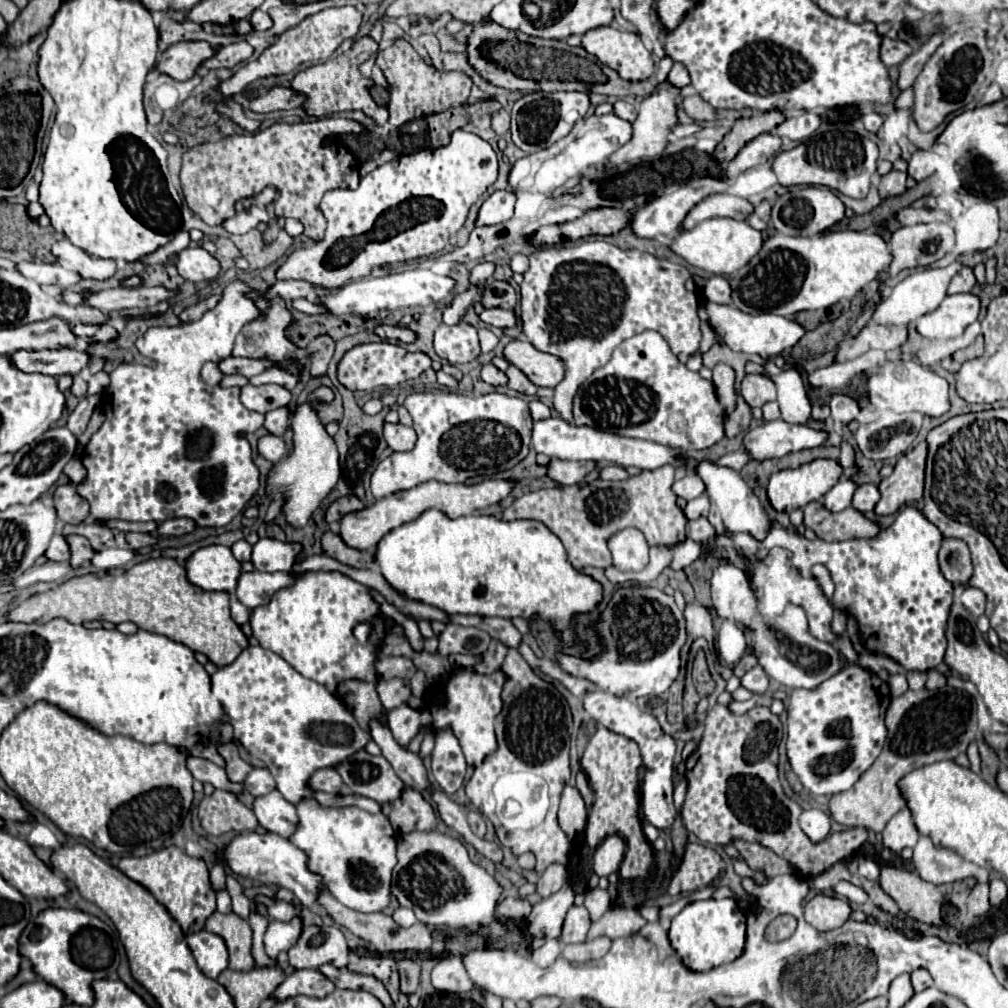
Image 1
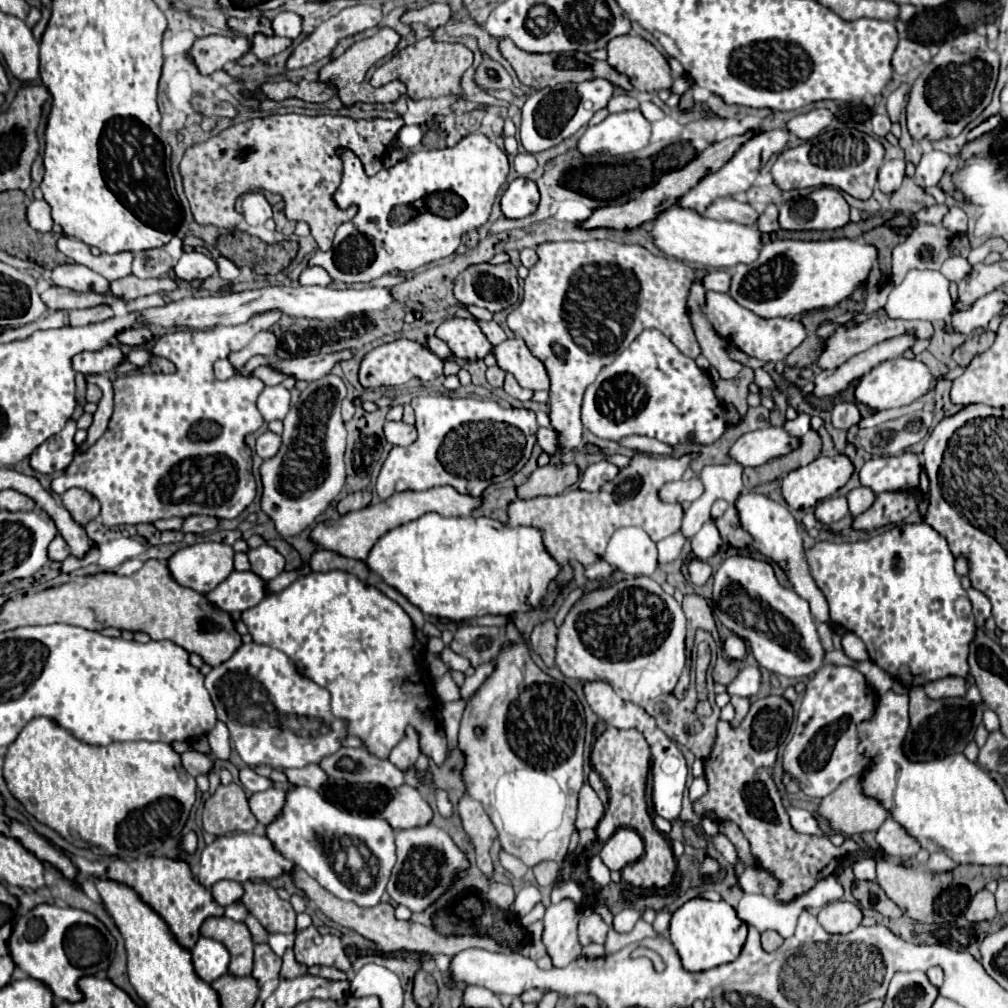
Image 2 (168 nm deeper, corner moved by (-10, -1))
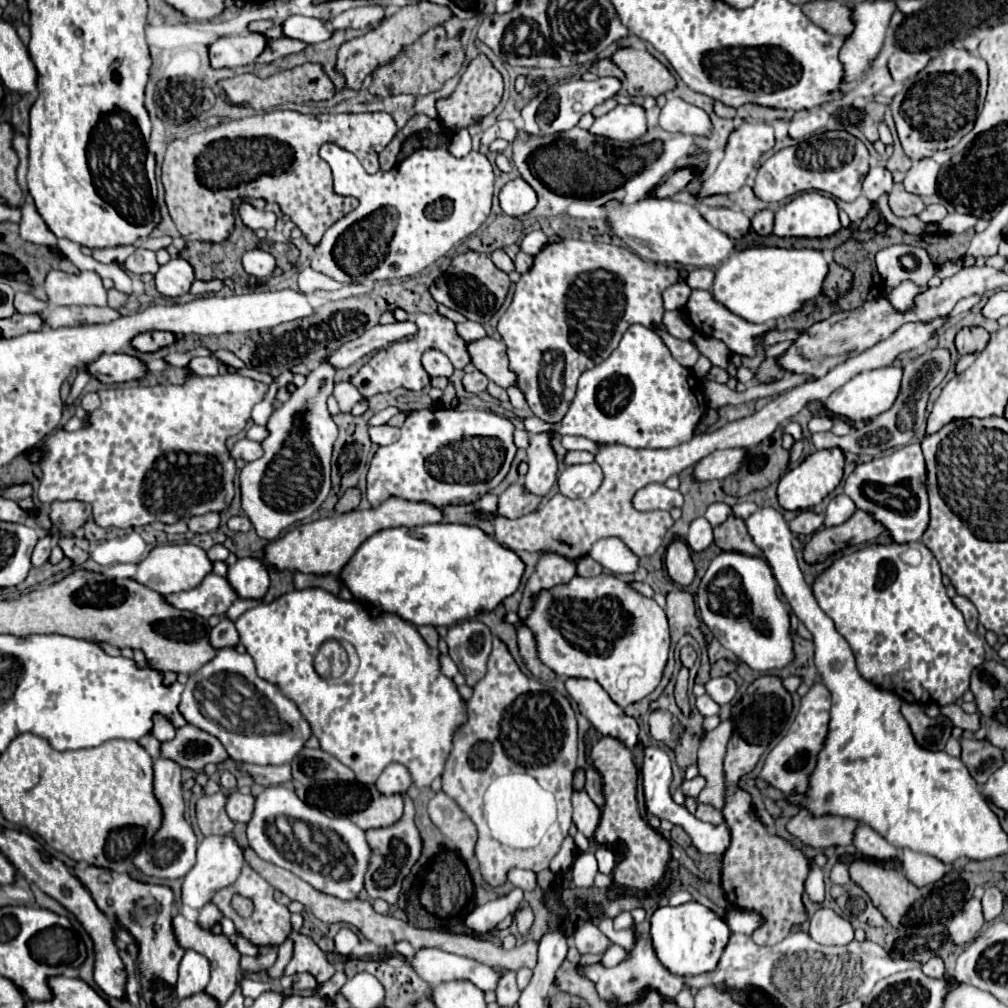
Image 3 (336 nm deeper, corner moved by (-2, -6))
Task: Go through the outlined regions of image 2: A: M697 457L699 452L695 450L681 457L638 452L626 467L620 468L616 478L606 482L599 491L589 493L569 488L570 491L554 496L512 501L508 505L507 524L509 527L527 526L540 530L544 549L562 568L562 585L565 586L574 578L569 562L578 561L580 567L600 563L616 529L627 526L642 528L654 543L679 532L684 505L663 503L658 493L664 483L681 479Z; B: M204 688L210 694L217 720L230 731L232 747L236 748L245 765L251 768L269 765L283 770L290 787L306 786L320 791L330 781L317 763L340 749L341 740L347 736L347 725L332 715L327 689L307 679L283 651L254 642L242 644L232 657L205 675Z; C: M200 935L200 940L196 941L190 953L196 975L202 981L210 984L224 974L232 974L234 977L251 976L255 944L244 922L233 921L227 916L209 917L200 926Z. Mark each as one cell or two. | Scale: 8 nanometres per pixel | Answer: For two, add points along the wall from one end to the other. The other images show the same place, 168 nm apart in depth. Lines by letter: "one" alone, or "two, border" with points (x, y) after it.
A: one
B: two, border (316, 764), (308, 763), (298, 767), (286, 767), (283, 770)
C: two, border (201, 936), (214, 938), (225, 948), (229, 955), (227, 973)

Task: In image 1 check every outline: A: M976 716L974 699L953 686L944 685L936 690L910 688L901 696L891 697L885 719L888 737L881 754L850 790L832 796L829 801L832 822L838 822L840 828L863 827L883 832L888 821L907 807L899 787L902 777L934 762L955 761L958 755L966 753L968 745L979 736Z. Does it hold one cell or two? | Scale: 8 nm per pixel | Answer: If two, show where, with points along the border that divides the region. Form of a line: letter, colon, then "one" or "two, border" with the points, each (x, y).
A: one

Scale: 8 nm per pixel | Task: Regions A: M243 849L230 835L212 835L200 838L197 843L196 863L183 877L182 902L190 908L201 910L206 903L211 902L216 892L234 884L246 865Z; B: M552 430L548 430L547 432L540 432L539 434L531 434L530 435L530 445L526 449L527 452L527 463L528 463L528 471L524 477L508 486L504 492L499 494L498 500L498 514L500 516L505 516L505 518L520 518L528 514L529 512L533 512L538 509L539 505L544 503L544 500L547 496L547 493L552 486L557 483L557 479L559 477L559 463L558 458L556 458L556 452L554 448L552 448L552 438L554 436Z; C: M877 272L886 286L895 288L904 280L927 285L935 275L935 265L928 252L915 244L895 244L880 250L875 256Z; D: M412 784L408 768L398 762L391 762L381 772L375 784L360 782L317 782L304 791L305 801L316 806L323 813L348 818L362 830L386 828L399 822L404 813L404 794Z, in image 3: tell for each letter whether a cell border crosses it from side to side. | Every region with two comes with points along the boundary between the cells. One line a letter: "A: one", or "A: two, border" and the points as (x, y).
A: one
B: two, border (521, 479), (521, 482), (529, 491), (539, 494), (544, 498)
C: one
D: two, border (375, 784), (376, 788), (384, 794), (400, 793), (403, 795)

